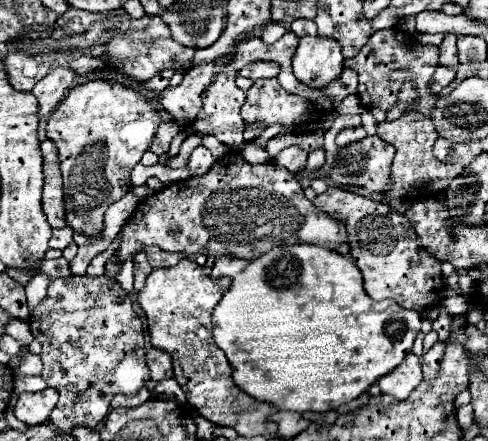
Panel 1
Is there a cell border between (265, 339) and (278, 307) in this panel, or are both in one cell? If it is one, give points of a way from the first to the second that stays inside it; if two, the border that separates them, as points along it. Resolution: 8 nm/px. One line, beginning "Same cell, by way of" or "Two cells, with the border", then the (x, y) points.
Same cell, by way of (265, 323)

